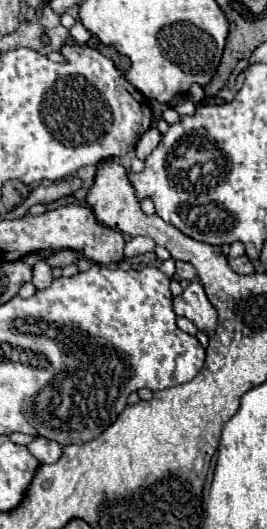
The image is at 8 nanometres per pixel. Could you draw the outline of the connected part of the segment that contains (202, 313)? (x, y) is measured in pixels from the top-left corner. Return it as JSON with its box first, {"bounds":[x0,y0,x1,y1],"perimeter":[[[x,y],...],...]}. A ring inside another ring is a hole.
{"bounds":[173,280,217,336],"perimeter":[[[193,280],[179,298],[173,298],[173,310],[177,316],[189,318],[201,332],[207,332],[209,336],[217,328],[217,312],[197,280]]]}

